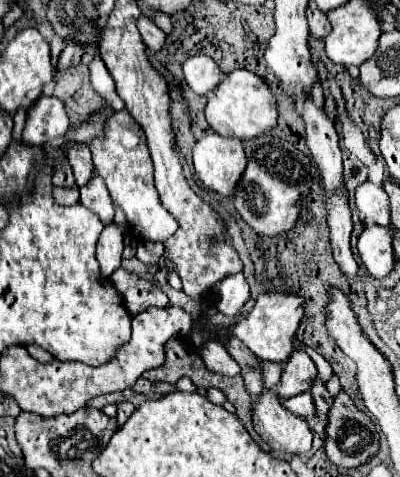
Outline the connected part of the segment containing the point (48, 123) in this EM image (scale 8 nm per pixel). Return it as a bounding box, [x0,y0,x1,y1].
[22,96,70,146]

